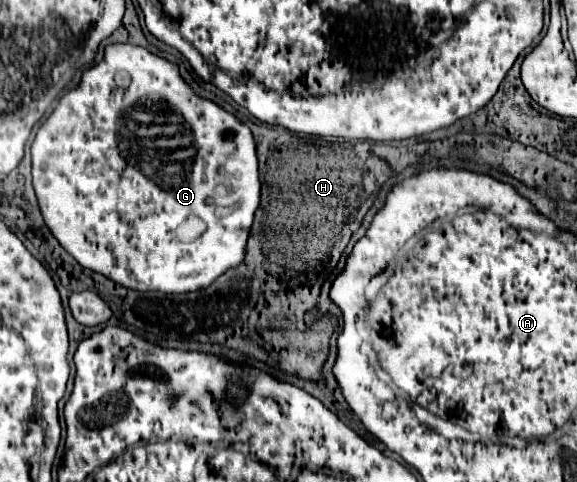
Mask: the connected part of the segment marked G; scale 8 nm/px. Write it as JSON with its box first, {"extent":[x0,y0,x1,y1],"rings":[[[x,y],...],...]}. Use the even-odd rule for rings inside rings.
{"extent":[31,43,261,293],"rings":[[[129,43],[107,45],[103,59],[83,73],[81,83],[63,95],[55,111],[39,127],[35,141],[31,145],[31,155],[33,155],[33,187],[39,199],[41,213],[51,233],[57,237],[61,247],[77,259],[79,265],[93,269],[97,273],[103,273],[123,287],[133,287],[139,291],[187,293],[189,289],[201,289],[205,285],[211,285],[213,279],[225,273],[225,269],[231,269],[233,265],[237,265],[237,261],[241,261],[241,257],[245,255],[245,241],[249,237],[249,229],[251,229],[253,215],[259,203],[259,193],[261,193],[253,135],[243,123],[239,123],[225,109],[221,109],[219,105],[207,99],[199,99],[185,85],[185,81],[179,75],[179,69],[173,63],[151,55],[145,47],[137,47]]]}

